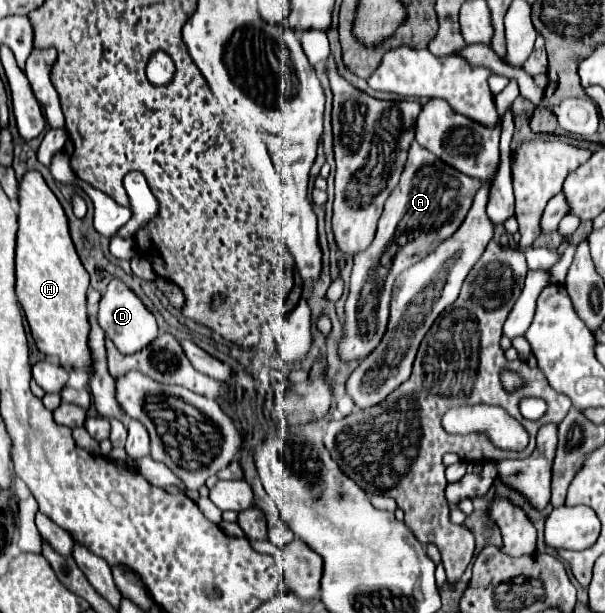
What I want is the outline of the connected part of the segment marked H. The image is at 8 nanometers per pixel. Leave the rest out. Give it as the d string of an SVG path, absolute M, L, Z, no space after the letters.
M28 171L20 181L18 203L16 295L36 347L48 357L58 357L62 367L80 369L90 375L94 373L94 357L88 347L90 321L86 313L90 275L74 249L64 209L38 171Z

